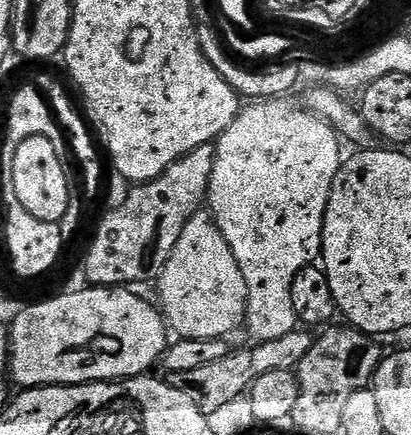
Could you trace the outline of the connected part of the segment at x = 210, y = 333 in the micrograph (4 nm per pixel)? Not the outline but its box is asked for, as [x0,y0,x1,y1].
[157,212,248,338]

